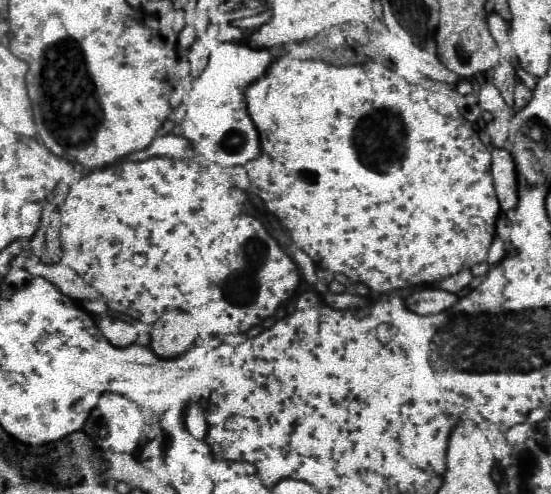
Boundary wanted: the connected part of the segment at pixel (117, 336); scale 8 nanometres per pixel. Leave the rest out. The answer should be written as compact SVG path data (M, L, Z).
M105 316L99 322L103 336L113 344L113 346L129 346L135 342L137 338L137 328L133 326L133 322L115 318L115 316Z

